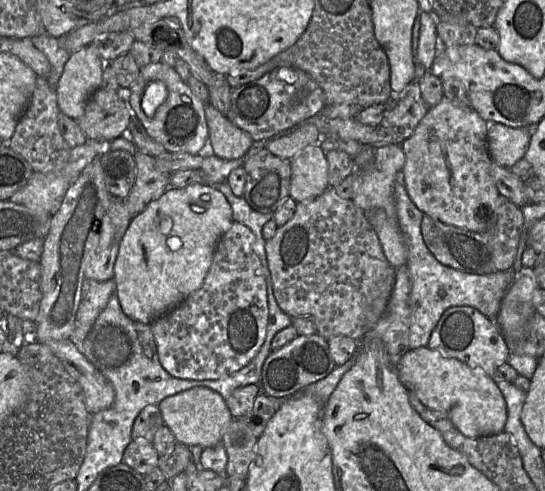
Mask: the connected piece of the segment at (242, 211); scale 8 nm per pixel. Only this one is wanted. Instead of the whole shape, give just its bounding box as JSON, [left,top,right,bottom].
[217,182,274,285]

